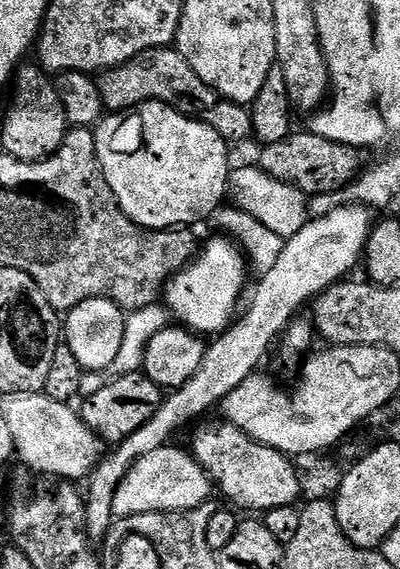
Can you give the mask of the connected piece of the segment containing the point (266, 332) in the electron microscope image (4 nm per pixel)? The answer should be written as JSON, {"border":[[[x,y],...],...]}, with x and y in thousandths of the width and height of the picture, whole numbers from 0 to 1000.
{"border":[[[883,355],[828,367],[818,380],[805,380],[798,387],[778,385],[745,411],[713,424],[708,446],[693,455],[690,467],[650,485],[615,550],[610,541],[575,576],[538,596],[545,599],[518,610],[500,650],[490,650],[490,657],[480,657],[480,664],[470,664],[460,678],[433,684],[408,701],[400,721],[390,721],[390,728],[380,728],[380,735],[370,735],[370,742],[360,742],[360,749],[350,749],[340,763],[293,782],[278,793],[285,796],[278,801],[273,796],[225,831],[213,852],[218,858],[210,858],[210,877],[215,930],[228,951],[263,949],[270,931],[285,923],[285,870],[300,847],[325,831],[325,821],[350,805],[418,786],[433,775],[425,772],[460,745],[500,736],[523,717],[543,719],[555,703],[570,699],[570,692],[580,692],[580,685],[590,685],[600,671],[610,671],[610,664],[648,652],[645,638],[673,619],[678,624],[708,580],[753,550],[745,547],[763,534],[768,540],[813,506],[868,490],[893,464],[898,469],[925,417],[928,367]]]}

